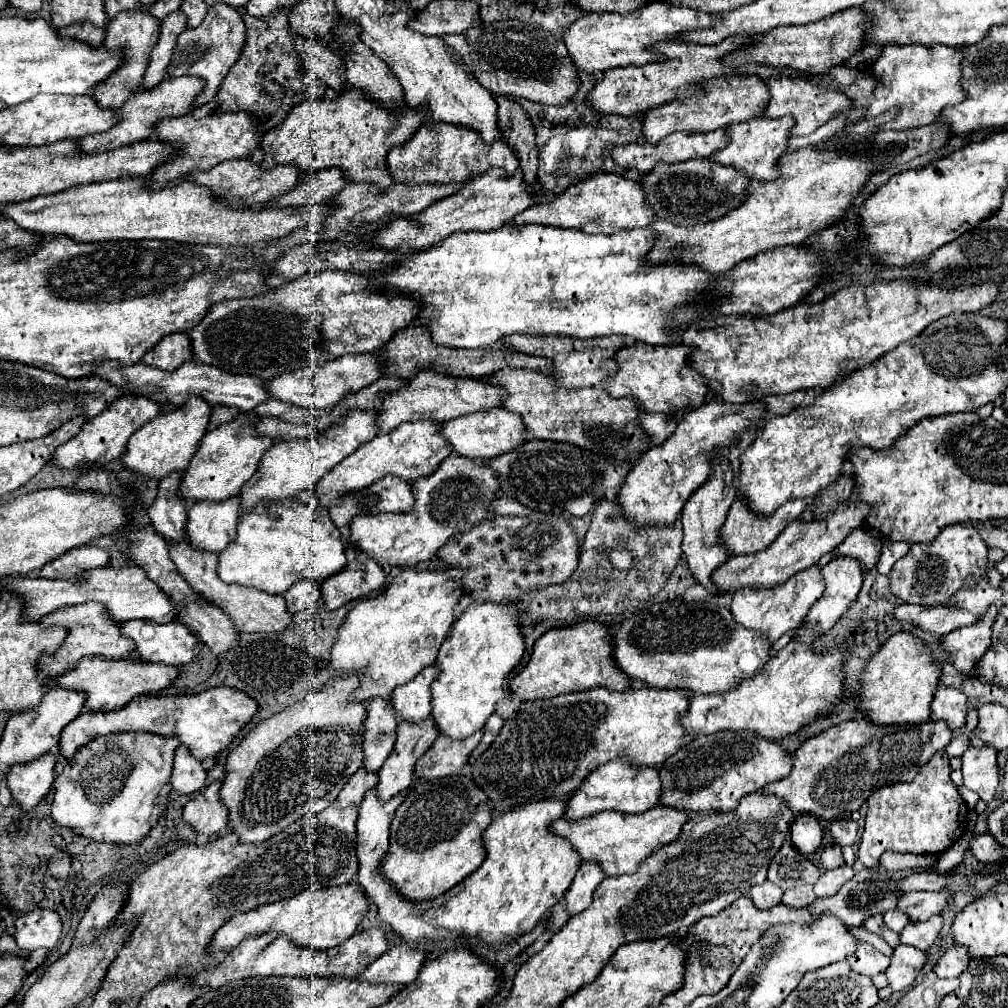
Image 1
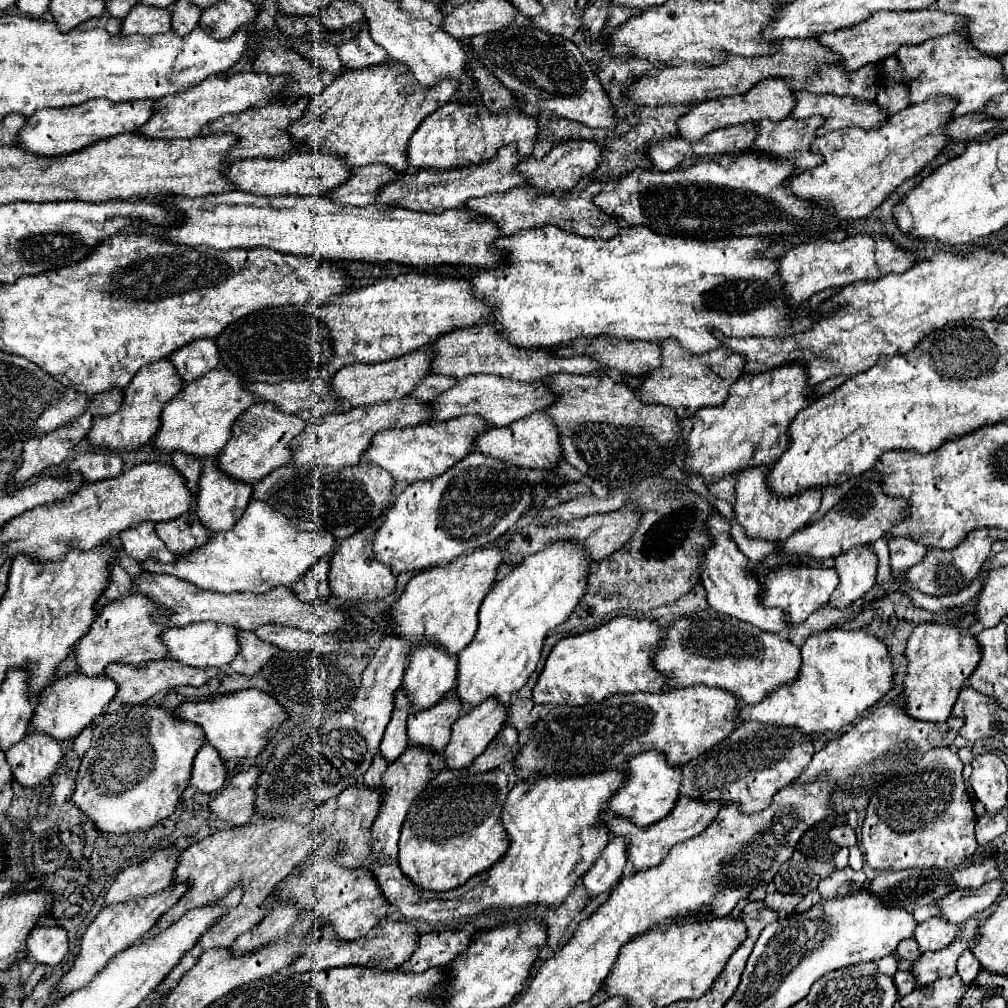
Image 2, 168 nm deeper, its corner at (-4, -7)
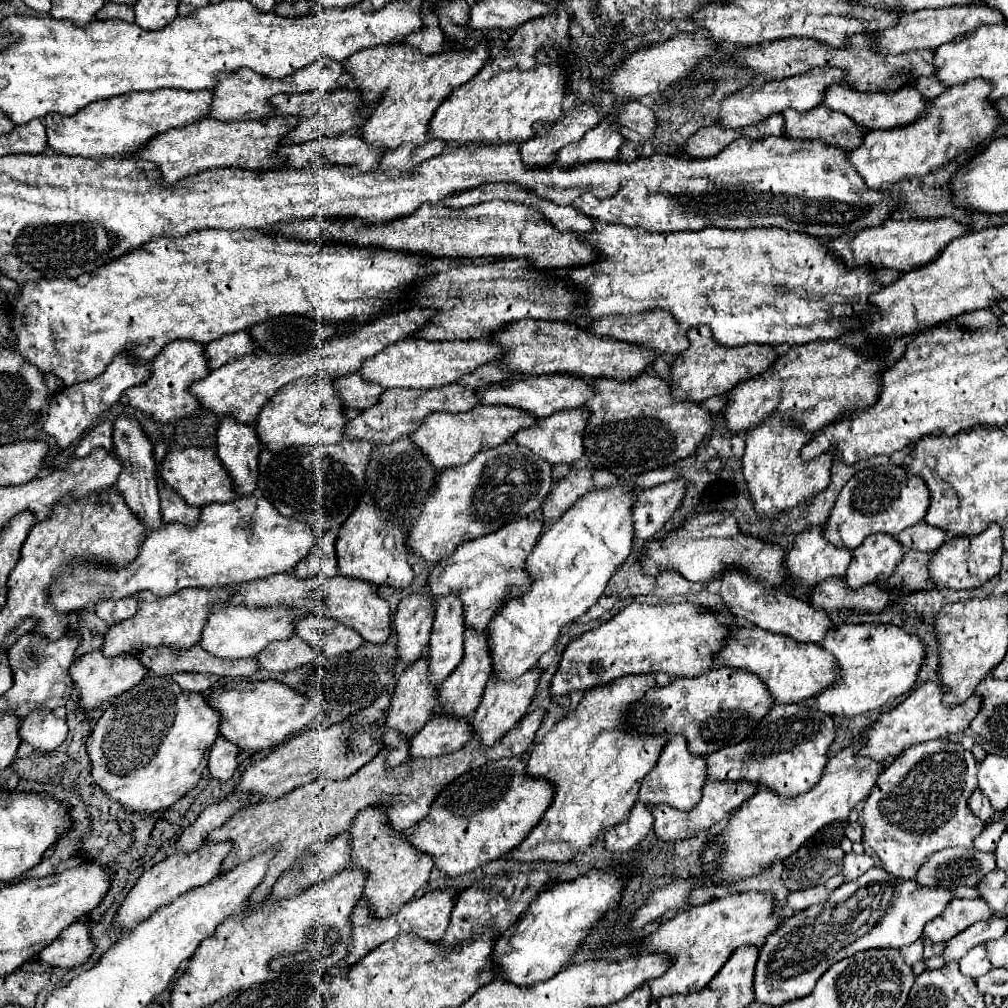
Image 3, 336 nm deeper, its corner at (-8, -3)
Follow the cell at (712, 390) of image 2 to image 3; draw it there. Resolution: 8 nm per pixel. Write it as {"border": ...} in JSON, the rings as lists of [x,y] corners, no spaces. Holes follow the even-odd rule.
{"border":[[[693,327],[687,333],[689,349],[683,351],[671,365],[671,395],[677,401],[703,403],[709,397],[725,395],[739,381],[761,375],[773,361],[775,351],[771,345],[741,345],[741,347],[723,347],[713,343],[709,327]]]}

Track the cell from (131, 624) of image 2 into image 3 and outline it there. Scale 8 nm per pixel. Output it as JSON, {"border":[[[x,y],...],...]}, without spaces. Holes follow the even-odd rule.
{"border":[[[181,589],[169,597],[153,597],[153,593],[139,593],[139,609],[129,621],[111,625],[105,631],[101,653],[105,657],[121,657],[131,651],[143,651],[145,647],[169,647],[189,649],[197,645],[207,615],[229,597],[227,589]]]}

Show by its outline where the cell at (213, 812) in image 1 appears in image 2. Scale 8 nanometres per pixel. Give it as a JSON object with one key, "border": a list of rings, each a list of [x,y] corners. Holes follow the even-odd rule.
{"border":[[[249,767],[243,773],[237,773],[223,793],[211,801],[211,813],[219,819],[225,819],[231,825],[245,825],[255,815],[255,789],[263,767]]]}

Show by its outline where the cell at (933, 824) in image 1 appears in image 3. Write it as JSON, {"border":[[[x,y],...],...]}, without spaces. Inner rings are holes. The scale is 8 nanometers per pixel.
{"border":[[[943,739],[913,745],[883,769],[863,807],[863,841],[877,853],[889,875],[911,879],[927,855],[947,847],[973,847],[975,837],[983,831],[981,819],[967,805],[967,799],[977,789],[977,769],[979,763],[971,751]]]}

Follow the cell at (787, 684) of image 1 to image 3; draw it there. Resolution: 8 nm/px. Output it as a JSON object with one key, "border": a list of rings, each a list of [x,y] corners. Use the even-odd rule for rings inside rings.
{"border":[[[845,623],[825,635],[821,647],[839,663],[837,679],[811,699],[811,705],[825,715],[853,717],[883,707],[887,701],[907,693],[925,657],[923,643],[891,623]]]}

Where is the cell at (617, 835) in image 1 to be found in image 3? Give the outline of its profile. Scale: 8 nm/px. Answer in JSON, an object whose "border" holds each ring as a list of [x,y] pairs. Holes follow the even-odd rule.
{"border":[[[707,781],[703,785],[703,797],[701,803],[697,803],[691,811],[675,811],[671,807],[665,805],[655,805],[651,809],[653,813],[653,831],[661,841],[677,841],[677,839],[691,839],[701,831],[707,831],[711,825],[723,821],[729,817],[729,813],[733,809],[737,809],[743,801],[747,801],[751,795],[755,793],[755,785],[747,783],[747,781],[737,781],[737,783],[729,783],[729,781]]]}

